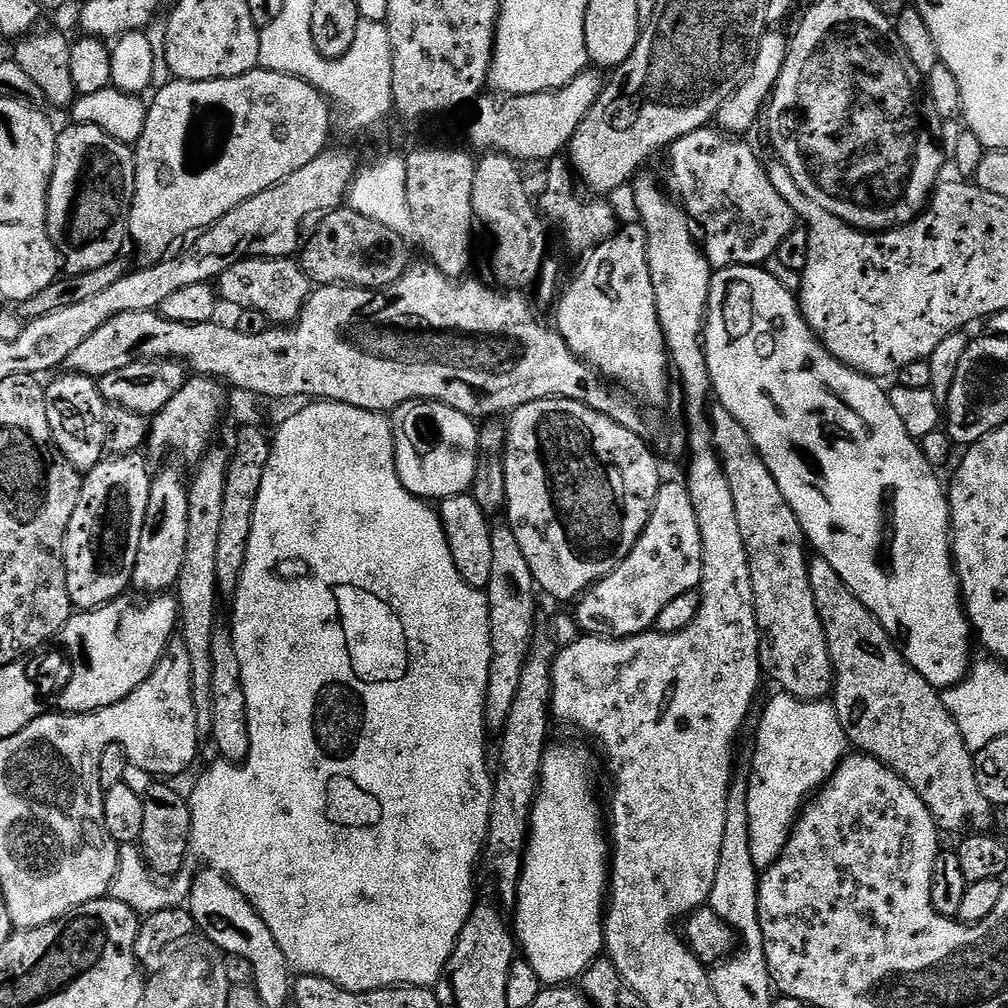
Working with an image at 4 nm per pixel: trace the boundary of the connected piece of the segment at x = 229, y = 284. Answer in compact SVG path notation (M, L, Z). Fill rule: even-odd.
M249 256L246 260L234 262L218 278L218 295L225 305L237 304L237 309L262 310L268 316L269 321L276 326L295 324L296 317L304 309L305 302L314 291L314 285L306 273L301 270L295 259L287 256Z

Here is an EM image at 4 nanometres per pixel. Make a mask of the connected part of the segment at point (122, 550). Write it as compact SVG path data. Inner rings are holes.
M142 456L105 458L83 477L78 506L64 539L66 586L70 586L73 609L101 608L129 591L152 489L153 473Z

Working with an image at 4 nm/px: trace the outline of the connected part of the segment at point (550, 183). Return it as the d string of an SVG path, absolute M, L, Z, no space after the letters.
M561 154L547 161L546 168L548 173L544 176L544 193L540 200L538 196L538 211L545 221L557 220L560 223L560 236L570 251L587 254L615 236L618 231L615 210L608 205L607 199L593 198L582 191L572 161L567 155Z

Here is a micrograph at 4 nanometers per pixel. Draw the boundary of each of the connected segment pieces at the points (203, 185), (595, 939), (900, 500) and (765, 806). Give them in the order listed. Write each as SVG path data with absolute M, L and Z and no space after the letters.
M253 70L225 80L177 80L173 78L165 88L159 89L155 95L156 97L148 104L148 117L146 118L146 126L142 130L142 138L134 145L136 193L128 223L128 235L131 243L136 243L136 248L140 251L141 258L144 259L141 261L145 265L156 264L159 260L165 259L170 252L168 247L175 240L203 232L205 228L218 222L226 214L230 214L230 210L234 210L238 206L242 206L242 202L254 198L254 194L262 194L262 190L275 184L281 184L286 178L290 178L290 174L294 174L294 170L302 170L302 166L314 162L314 158L321 156L330 144L328 135L332 132L333 105L318 89L296 76L287 76L280 72Z
M560 744L549 747L544 753L544 765L540 771L540 788L536 791L536 801L532 807L532 827L528 833L528 847L524 850L524 870L520 874L520 884L516 888L516 924L514 920L514 935L518 941L519 951L523 959L534 966L534 974L538 974L541 985L568 986L579 981L584 971L594 961L601 959L605 951L604 917L606 915L606 897L610 892L610 836L606 831L606 812L600 809L596 801L596 788L592 785L592 752L580 744Z
M732 267L719 269L712 277L710 294L708 295L708 314L704 322L704 353L711 372L712 388L719 407L730 410L738 422L750 434L752 445L756 452L766 462L770 474L774 474L774 482L778 482L778 490L782 490L782 498L790 502L790 510L794 510L794 518L798 518L804 539L810 545L815 555L826 558L834 570L838 570L838 578L878 618L889 636L893 637L900 652L934 686L937 690L953 688L959 680L968 675L968 669L973 663L972 644L974 648L974 633L968 622L968 614L964 611L964 601L960 595L960 580L952 562L952 510L948 506L948 492L940 485L937 469L926 462L917 440L906 434L906 426L898 419L894 406L890 406L890 398L885 385L879 379L863 376L852 368L847 368L841 360L836 360L820 344L819 338L812 332L812 327L800 313L800 301L797 293L792 292L776 276L763 272L764 268Z
M783 690L777 691L777 693L777 696L776 694L769 695L768 705L765 707L765 713L762 714L761 724L754 735L756 749L751 749L750 752L752 760L752 777L749 780L750 853L754 860L754 866L759 870L769 868L771 864L778 862L778 858L790 838L792 828L796 824L796 818L799 816L801 808L808 803L813 794L819 792L824 787L824 783L834 774L834 770L840 765L840 761L844 759L850 748L846 734L842 730L842 722L838 722L835 703L829 702L827 699L800 700L797 696L792 696L789 692Z

